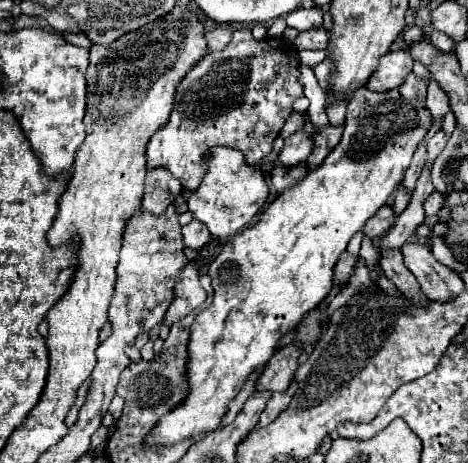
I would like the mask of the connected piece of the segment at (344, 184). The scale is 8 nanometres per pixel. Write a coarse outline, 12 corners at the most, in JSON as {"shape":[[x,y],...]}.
{"shape":[[428,82],[356,88],[322,168],[208,268],[190,394],[146,444],[214,432],[326,298],[432,126]]}

